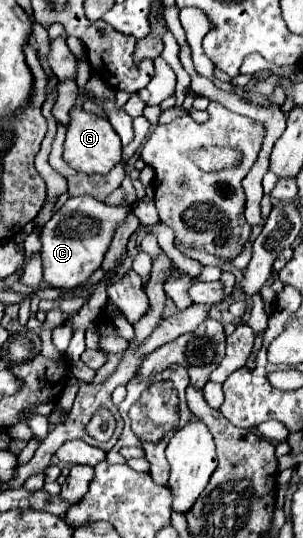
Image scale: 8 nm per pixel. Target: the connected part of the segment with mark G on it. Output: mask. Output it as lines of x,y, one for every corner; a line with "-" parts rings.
74,107
72,115
70,115
70,127
66,131
66,141
64,141
64,161
80,173
86,175
106,175
112,167
116,167
122,161
122,145
120,145
120,137
116,135
116,131
112,129
112,125
104,119
98,117
94,113
88,113
84,109

